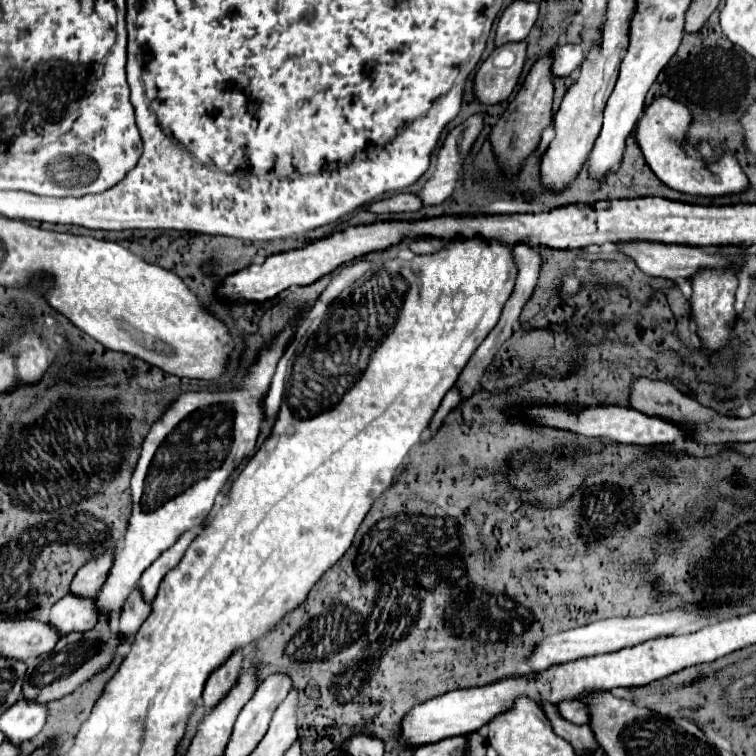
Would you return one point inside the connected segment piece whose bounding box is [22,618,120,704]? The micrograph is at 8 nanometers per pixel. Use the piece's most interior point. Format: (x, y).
(76, 657)

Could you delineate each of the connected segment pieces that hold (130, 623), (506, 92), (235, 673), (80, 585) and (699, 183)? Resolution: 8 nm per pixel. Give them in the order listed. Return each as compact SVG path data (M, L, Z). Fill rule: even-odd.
M136 588L136 590L128 596L128 600L126 600L126 604L124 604L124 610L122 610L122 614L120 614L118 636L120 636L122 640L134 638L134 634L138 632L138 628L142 626L142 622L148 618L148 614L150 614L150 604L142 602L140 590Z
M516 42L496 48L494 54L490 54L482 62L482 66L474 76L474 86L472 86L474 98L484 106L504 102L518 84L524 60L526 60L526 42ZM500 54L514 54L514 62L510 66L500 66L498 64Z
M238 650L236 654L232 654L232 658L228 658L228 662L224 662L224 666L220 670L214 670L210 674L210 678L204 686L204 694L202 694L206 712L212 712L212 708L218 706L220 698L224 698L234 688L234 684L240 678L240 672L242 672L242 660L244 660L244 656Z
M104 552L100 558L92 558L90 562L86 562L74 576L70 584L70 594L80 598L94 598L106 580L112 560L114 560L114 552Z
M660 96L650 106L646 106L642 118L636 124L634 136L636 136L636 142L644 154L650 170L666 186L680 190L684 194L724 196L724 194L744 192L750 182L732 152L724 152L718 160L712 160L712 162L704 162L702 158L692 158L684 152L684 136L690 126L692 126L692 112L682 102Z

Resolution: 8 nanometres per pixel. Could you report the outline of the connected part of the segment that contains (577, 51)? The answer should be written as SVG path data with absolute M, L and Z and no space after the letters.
M560 44L560 50L556 50L556 66L552 68L554 76L558 78L568 78L582 62L584 50L582 46L572 46L572 44Z

